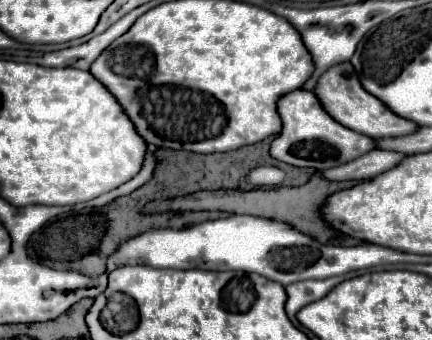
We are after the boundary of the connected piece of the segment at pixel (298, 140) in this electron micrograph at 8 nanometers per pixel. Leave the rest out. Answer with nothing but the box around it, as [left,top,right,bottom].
[269,90,375,170]

